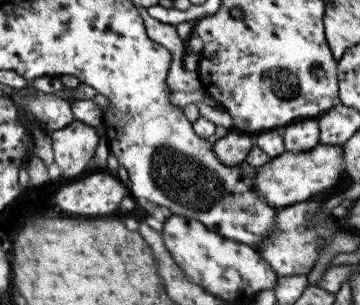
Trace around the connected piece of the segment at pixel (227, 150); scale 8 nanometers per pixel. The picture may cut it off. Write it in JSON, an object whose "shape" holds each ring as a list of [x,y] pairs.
{"shape":[[[231,130],[213,144],[216,157],[227,166],[238,166],[245,161],[250,149],[255,144],[254,136]]]}

